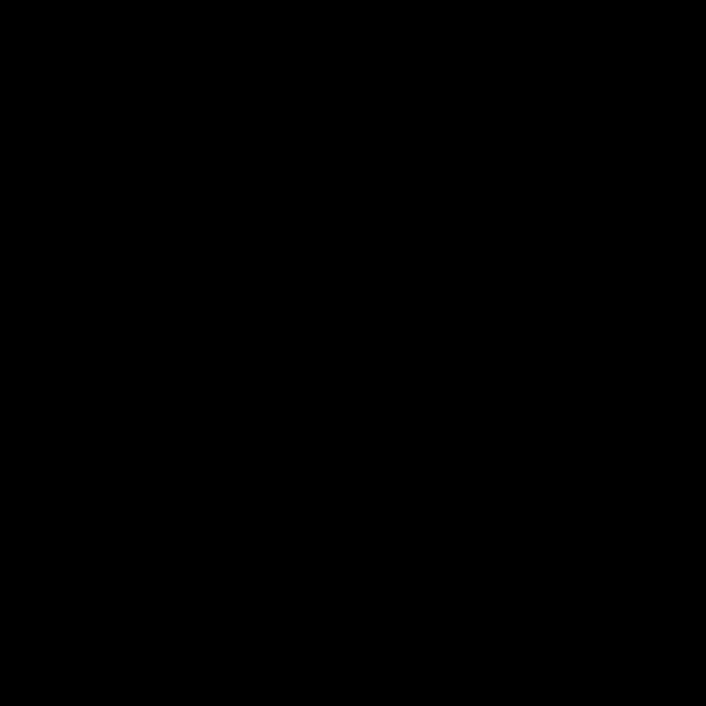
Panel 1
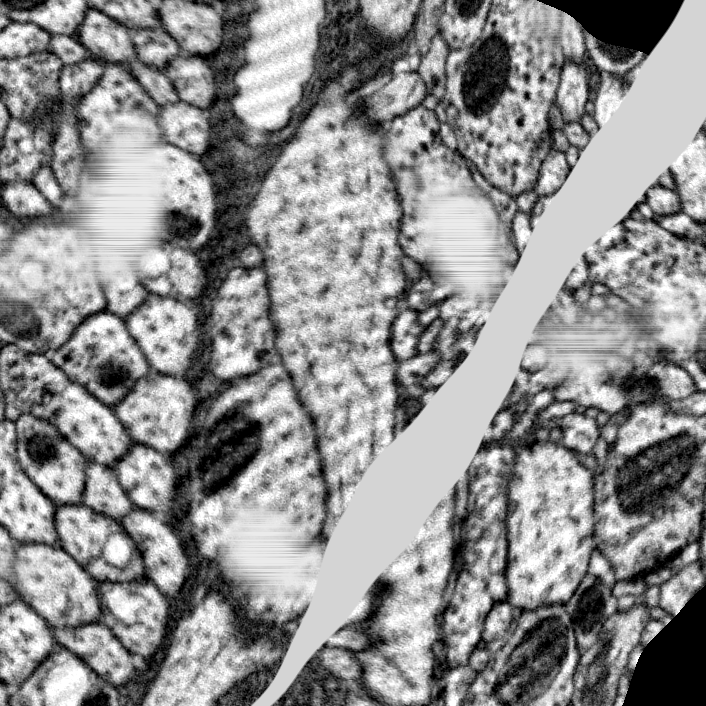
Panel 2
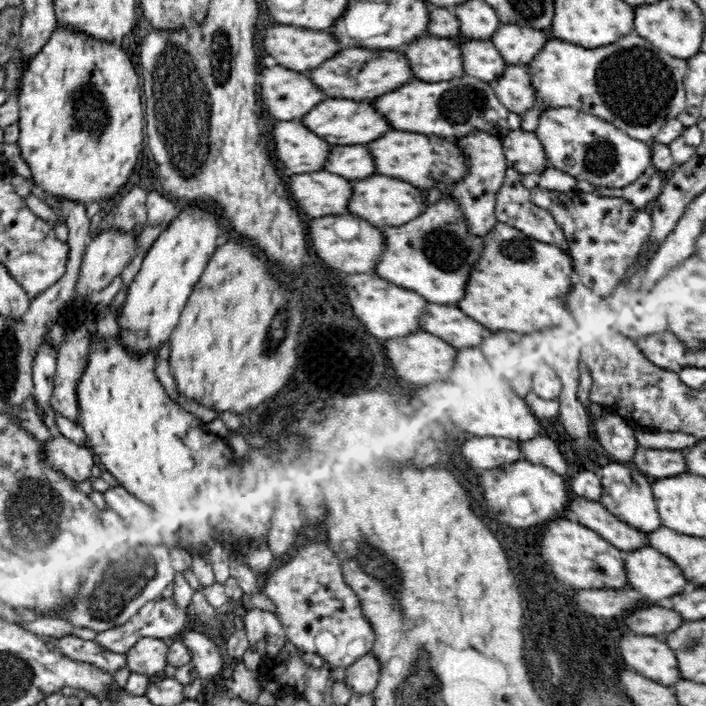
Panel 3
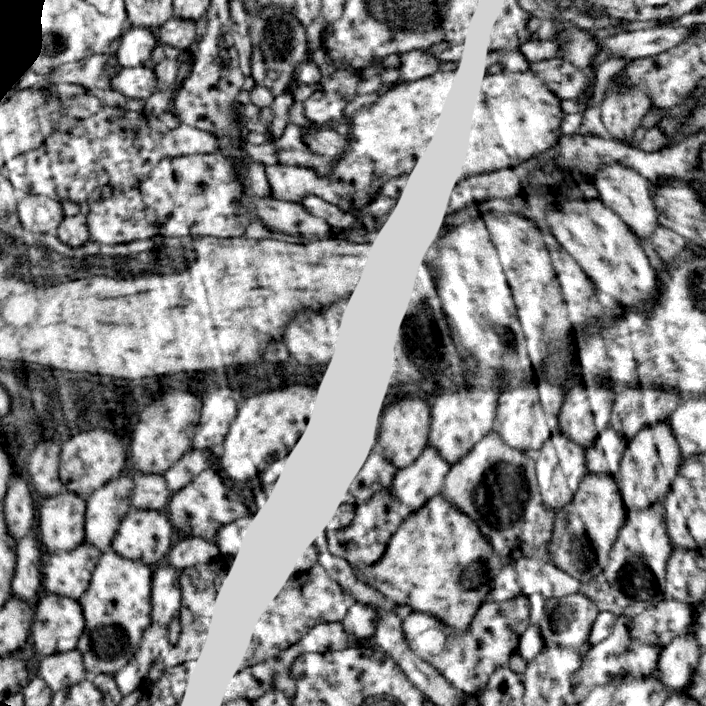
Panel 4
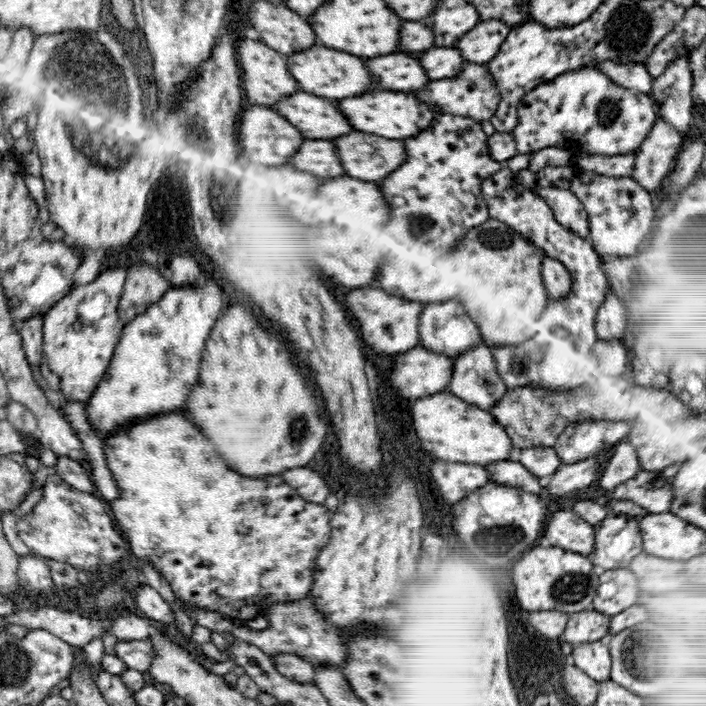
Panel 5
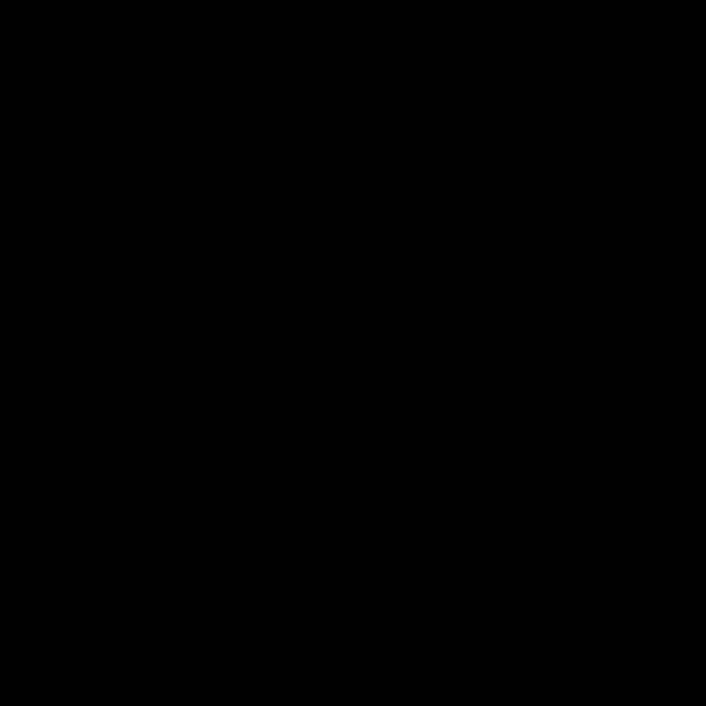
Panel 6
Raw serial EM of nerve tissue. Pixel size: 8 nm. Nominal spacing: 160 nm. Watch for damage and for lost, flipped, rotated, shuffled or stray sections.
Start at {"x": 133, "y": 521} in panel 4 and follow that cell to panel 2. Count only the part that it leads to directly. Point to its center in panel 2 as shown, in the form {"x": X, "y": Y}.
{"x": 106, "y": 39}

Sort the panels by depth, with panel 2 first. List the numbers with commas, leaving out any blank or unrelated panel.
2, 4, 3, 5

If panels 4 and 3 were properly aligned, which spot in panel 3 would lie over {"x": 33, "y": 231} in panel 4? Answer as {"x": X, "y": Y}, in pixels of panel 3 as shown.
{"x": 390, "y": 693}

